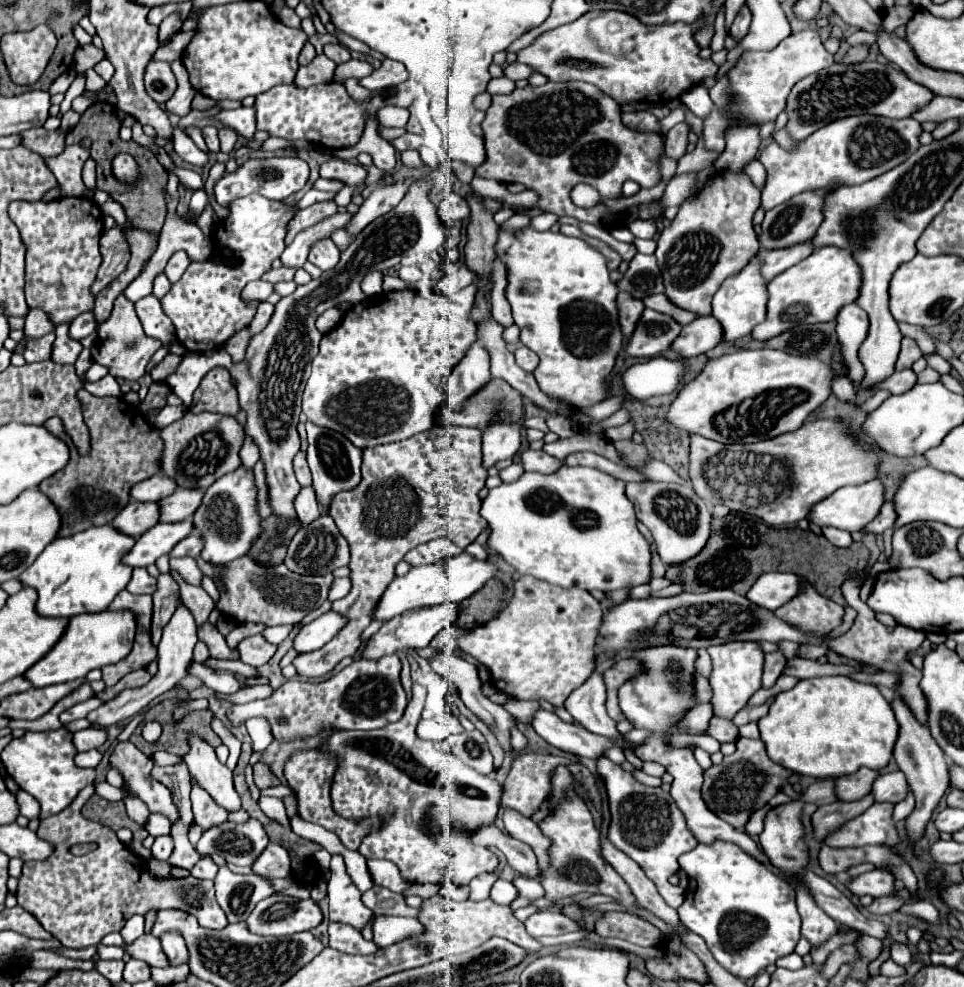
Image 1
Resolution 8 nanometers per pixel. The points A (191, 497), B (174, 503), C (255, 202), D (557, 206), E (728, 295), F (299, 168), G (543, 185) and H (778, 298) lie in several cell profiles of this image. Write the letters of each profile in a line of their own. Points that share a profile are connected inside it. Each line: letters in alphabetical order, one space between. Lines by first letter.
A B
C
D G
E
F
H

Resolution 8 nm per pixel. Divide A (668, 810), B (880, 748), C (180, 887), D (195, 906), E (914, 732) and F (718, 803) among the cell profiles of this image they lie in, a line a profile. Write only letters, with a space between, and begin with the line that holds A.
A
B
C D
E
F

